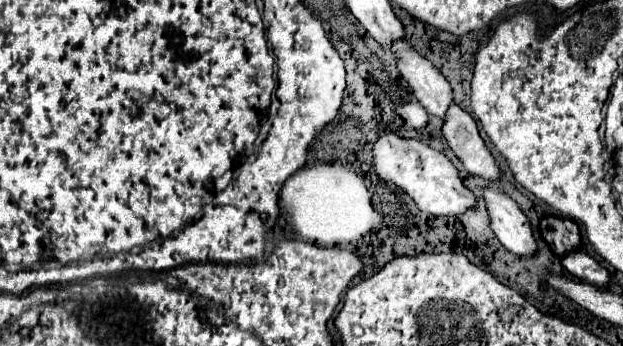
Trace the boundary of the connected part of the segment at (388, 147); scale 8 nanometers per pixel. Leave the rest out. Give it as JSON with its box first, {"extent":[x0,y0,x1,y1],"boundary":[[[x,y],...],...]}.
{"extent":[374,133,478,215],"boundary":[[[384,133],[374,145],[374,165],[380,179],[392,181],[398,189],[406,191],[418,209],[430,215],[462,215],[478,205],[478,197],[462,181],[458,167],[444,153],[422,141]]]}

